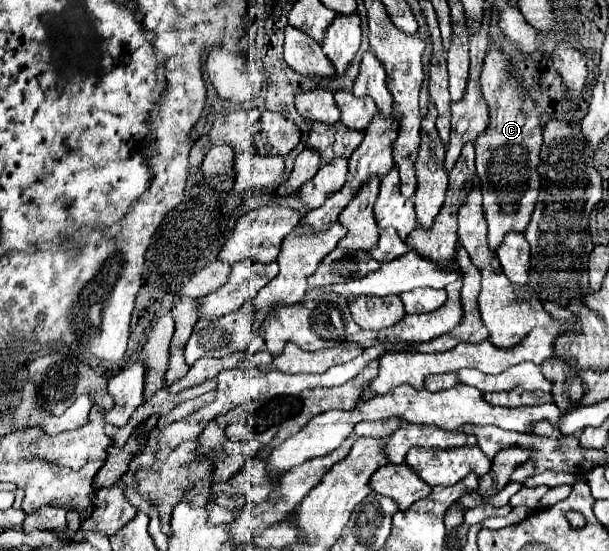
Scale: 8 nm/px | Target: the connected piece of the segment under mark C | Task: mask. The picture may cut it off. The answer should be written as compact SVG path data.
M491 45L489 53L485 57L481 79L479 79L481 93L489 105L489 125L475 141L475 153L477 153L475 165L477 165L479 183L481 183L481 193L483 193L483 215L485 215L487 227L489 227L487 241L489 241L491 251L501 247L501 241L507 233L525 233L525 227L531 221L531 215L533 215L533 209L537 203L537 195L541 189L541 175L537 171L539 161L541 161L539 151L543 145L541 123L535 113L535 103L533 103L531 95L517 85L517 81L507 73L507 67L509 67L509 55L503 51L503 47Z

